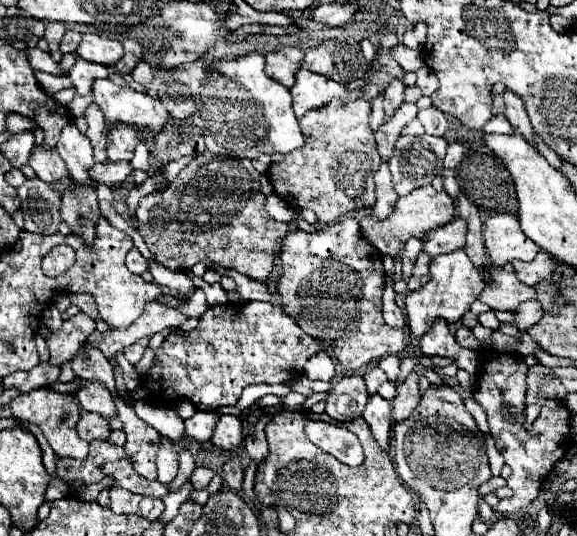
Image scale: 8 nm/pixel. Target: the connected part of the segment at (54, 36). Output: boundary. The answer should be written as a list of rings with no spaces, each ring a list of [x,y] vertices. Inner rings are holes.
[[[56,22],[56,24],[46,24],[46,34],[44,34],[44,38],[46,38],[46,42],[48,42],[48,50],[50,50],[50,52],[56,52],[56,50],[58,50],[64,32],[66,32],[66,26],[60,24],[60,22]]]

